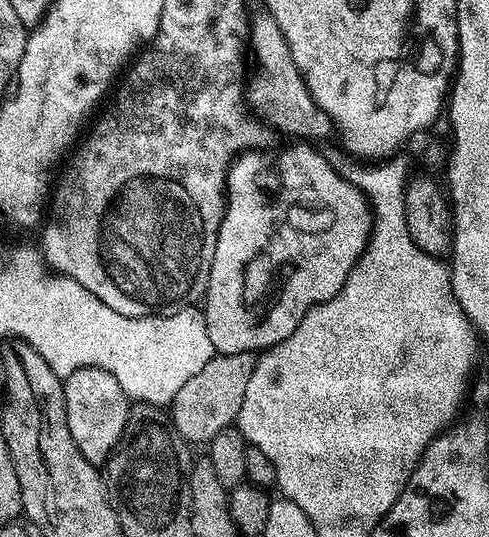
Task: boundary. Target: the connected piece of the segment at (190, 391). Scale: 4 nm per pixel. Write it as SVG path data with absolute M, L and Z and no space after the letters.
M217 353L203 369L180 387L171 402L173 425L187 442L212 441L219 431L230 428L236 422L243 407L243 395L247 395L247 383L251 383L257 366L257 357L251 353Z

